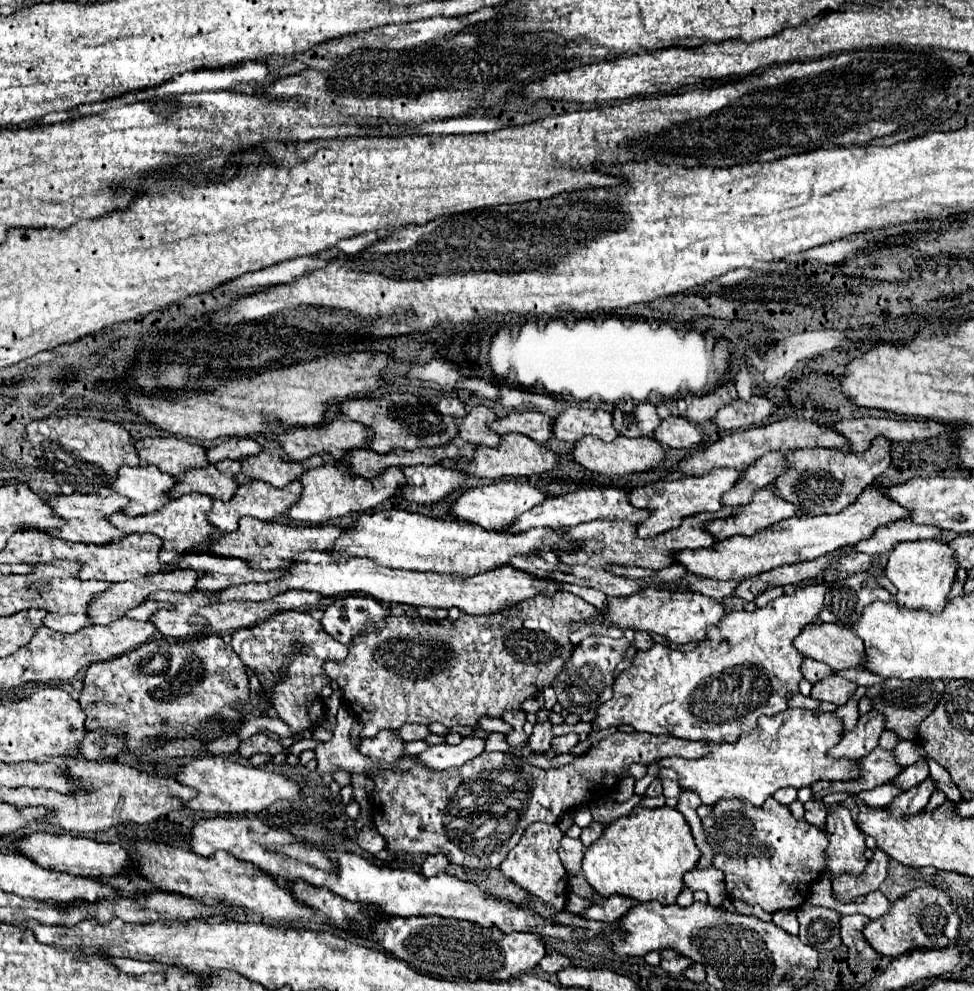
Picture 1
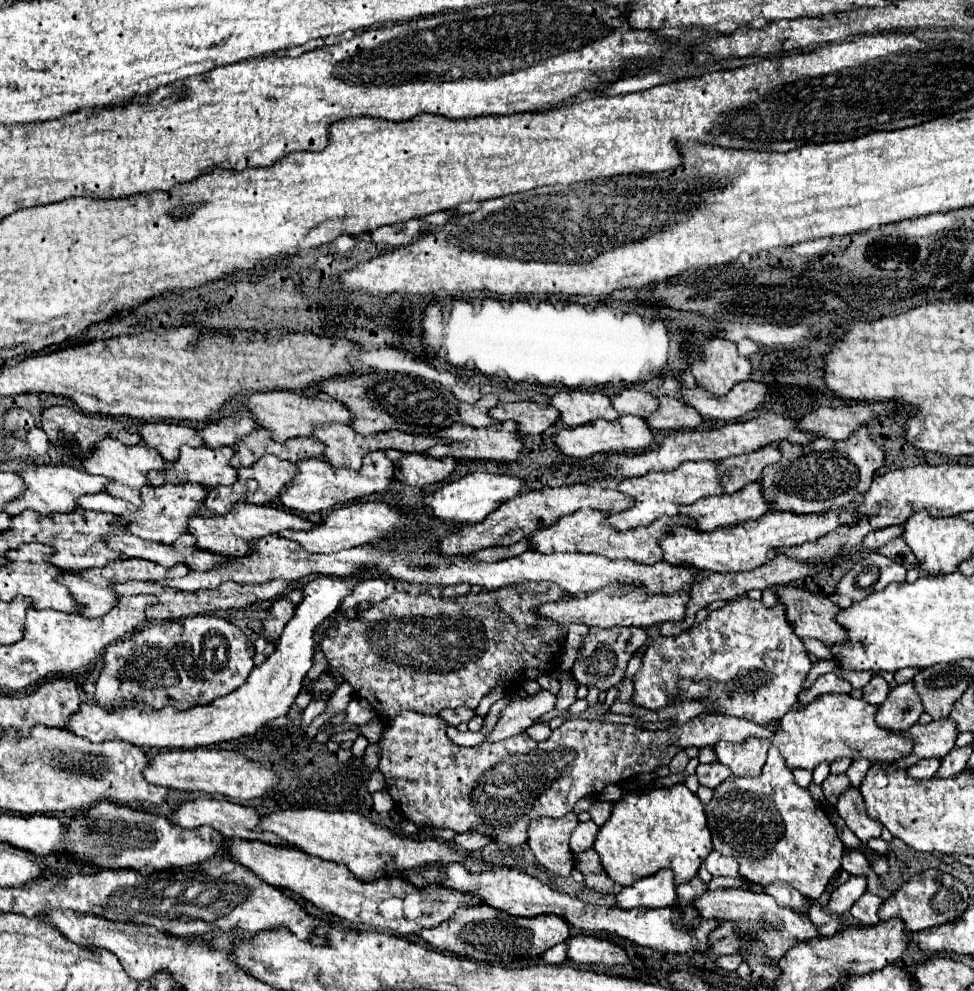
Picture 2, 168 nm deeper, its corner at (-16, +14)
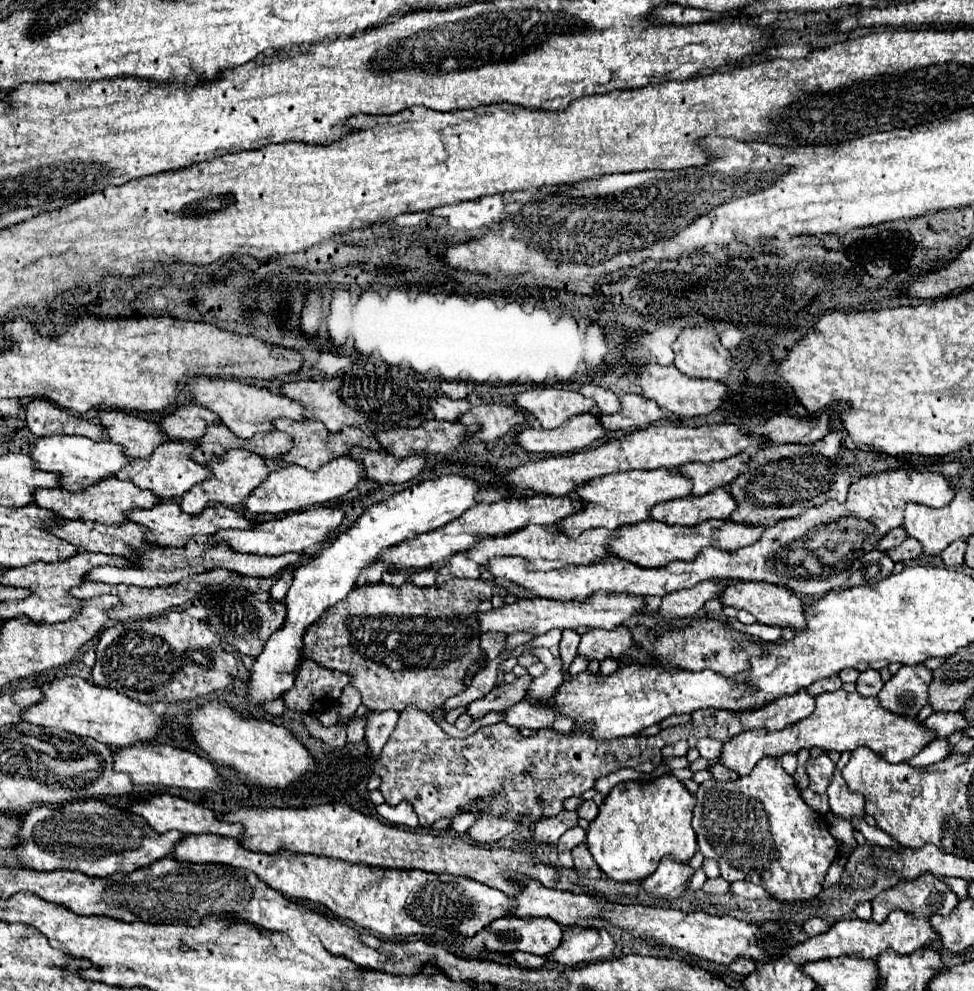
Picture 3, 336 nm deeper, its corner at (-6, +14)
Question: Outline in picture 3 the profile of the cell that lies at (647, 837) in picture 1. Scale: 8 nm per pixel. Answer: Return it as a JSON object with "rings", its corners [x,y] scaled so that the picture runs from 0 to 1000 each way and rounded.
{"rings":[[[680,782],[663,792],[657,792],[653,788],[634,790],[616,812],[614,824],[606,830],[606,837],[602,841],[604,857],[614,875],[634,891],[651,891],[665,885],[676,875],[676,869],[684,863],[690,863],[698,871],[706,871],[717,859],[715,841],[708,832],[713,812],[713,802],[708,802],[706,796],[692,782]]]}

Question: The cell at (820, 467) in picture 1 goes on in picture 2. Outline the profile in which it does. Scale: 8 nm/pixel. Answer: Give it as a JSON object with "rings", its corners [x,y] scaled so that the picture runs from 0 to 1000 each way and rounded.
{"rings":[[[883,431],[869,445],[840,441],[828,449],[799,447],[799,453],[803,463],[797,469],[789,469],[778,485],[797,516],[844,518],[846,514],[871,512],[881,499],[893,493],[897,475],[908,469],[908,453],[893,443],[889,431]]]}

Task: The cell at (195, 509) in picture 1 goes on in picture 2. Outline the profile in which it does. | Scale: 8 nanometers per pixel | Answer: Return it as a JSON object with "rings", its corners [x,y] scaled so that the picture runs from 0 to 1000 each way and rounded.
{"rings":[[[187,487],[187,489],[166,489],[166,491],[148,491],[144,493],[146,510],[140,512],[127,504],[119,504],[111,497],[99,497],[99,499],[86,499],[80,506],[82,514],[92,514],[92,516],[103,516],[103,518],[115,518],[123,524],[129,526],[131,536],[144,544],[150,546],[162,546],[162,548],[177,548],[191,536],[193,522],[199,520],[205,512],[209,512],[211,504],[211,493],[207,489],[199,487]]]}

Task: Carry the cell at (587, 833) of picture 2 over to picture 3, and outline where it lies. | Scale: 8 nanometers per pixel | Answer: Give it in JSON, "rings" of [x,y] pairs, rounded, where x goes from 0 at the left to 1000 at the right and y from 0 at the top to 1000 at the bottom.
{"rings":[[[587,835],[587,837],[583,837],[583,839],[573,847],[571,855],[573,855],[573,861],[579,861],[579,859],[585,859],[585,857],[589,857],[591,853],[595,853],[595,851],[600,851],[600,849],[602,849],[602,839],[600,839],[598,835]]]}

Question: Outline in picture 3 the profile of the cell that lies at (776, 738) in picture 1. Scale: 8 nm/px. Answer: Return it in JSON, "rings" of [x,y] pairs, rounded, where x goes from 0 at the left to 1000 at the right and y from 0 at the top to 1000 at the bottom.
{"rings":[[[860,695],[856,699],[842,699],[836,705],[838,713],[834,721],[815,732],[809,732],[799,740],[782,740],[780,736],[772,736],[745,748],[739,756],[739,770],[764,784],[786,762],[803,764],[807,760],[819,760],[821,756],[834,756],[834,754],[860,760],[877,758],[881,754],[891,754],[914,770],[926,770],[943,762],[945,756],[959,746],[959,740],[955,740],[943,728],[928,726],[906,715],[899,703],[885,703],[881,699],[869,699],[867,695]]]}

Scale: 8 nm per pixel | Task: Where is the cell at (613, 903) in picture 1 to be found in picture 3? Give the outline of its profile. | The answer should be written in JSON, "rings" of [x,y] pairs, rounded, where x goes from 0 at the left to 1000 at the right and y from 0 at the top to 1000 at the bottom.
{"rings":[[[682,865],[678,869],[676,877],[657,889],[657,895],[671,905],[682,905],[682,907],[690,909],[690,907],[698,905],[704,889],[706,889],[706,885],[710,885],[710,881],[713,879],[706,873],[696,871],[690,865]]]}

